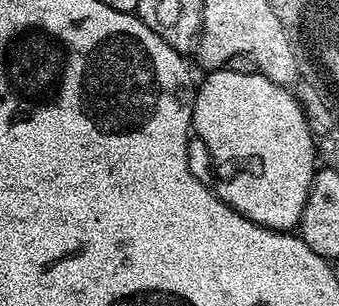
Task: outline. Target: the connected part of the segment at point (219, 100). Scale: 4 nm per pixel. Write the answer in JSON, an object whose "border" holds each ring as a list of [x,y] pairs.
{"border":[[[223,66],[207,71],[205,75],[194,93],[192,132],[206,143],[211,158],[218,163],[218,197],[261,228],[270,228],[274,232],[297,229],[316,171],[316,153],[313,136],[295,93],[289,87],[272,82],[259,71],[236,74]]]}

